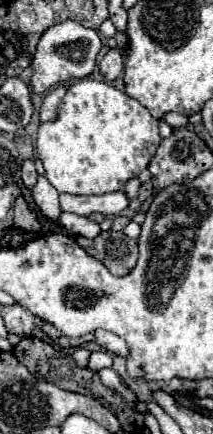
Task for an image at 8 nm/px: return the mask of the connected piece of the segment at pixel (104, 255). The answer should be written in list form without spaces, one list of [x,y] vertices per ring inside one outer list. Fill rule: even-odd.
[[[107,230],[97,238],[77,238],[77,244],[93,258],[103,262],[113,276],[125,276],[137,264],[137,242],[123,232]]]

